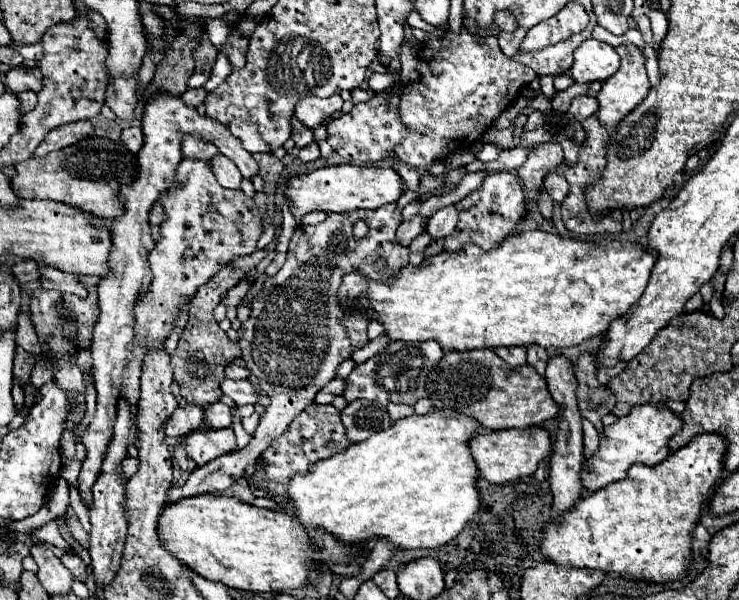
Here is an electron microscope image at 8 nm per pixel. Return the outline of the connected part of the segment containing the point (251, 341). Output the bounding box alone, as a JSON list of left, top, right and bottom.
[165,203,409,505]

